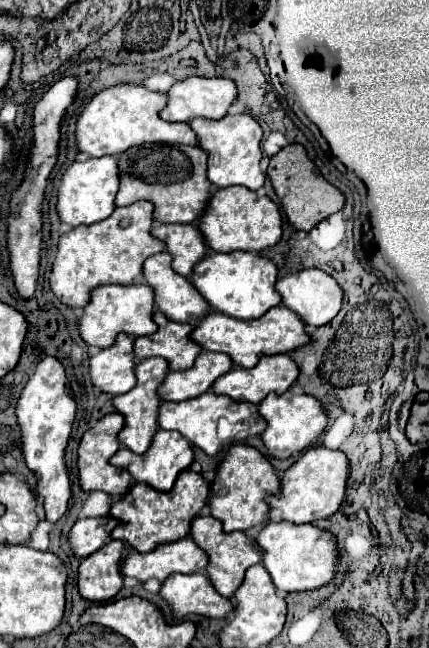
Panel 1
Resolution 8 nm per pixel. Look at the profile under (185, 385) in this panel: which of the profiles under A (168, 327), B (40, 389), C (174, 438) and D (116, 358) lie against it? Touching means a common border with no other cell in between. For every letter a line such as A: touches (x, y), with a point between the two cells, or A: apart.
A: touches (189, 367)
B: apart
C: apart
D: apart

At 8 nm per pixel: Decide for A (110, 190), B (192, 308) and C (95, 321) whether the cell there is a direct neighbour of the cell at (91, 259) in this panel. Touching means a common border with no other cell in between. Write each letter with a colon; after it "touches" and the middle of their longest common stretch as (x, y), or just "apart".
A: touches (93, 223)
B: touches (144, 262)
C: touches (108, 284)

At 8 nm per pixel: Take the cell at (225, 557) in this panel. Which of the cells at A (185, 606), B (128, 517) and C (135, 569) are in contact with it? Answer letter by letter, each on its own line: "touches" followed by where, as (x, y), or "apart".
A: touches (214, 588)
B: touches (192, 521)
C: touches (202, 549)

